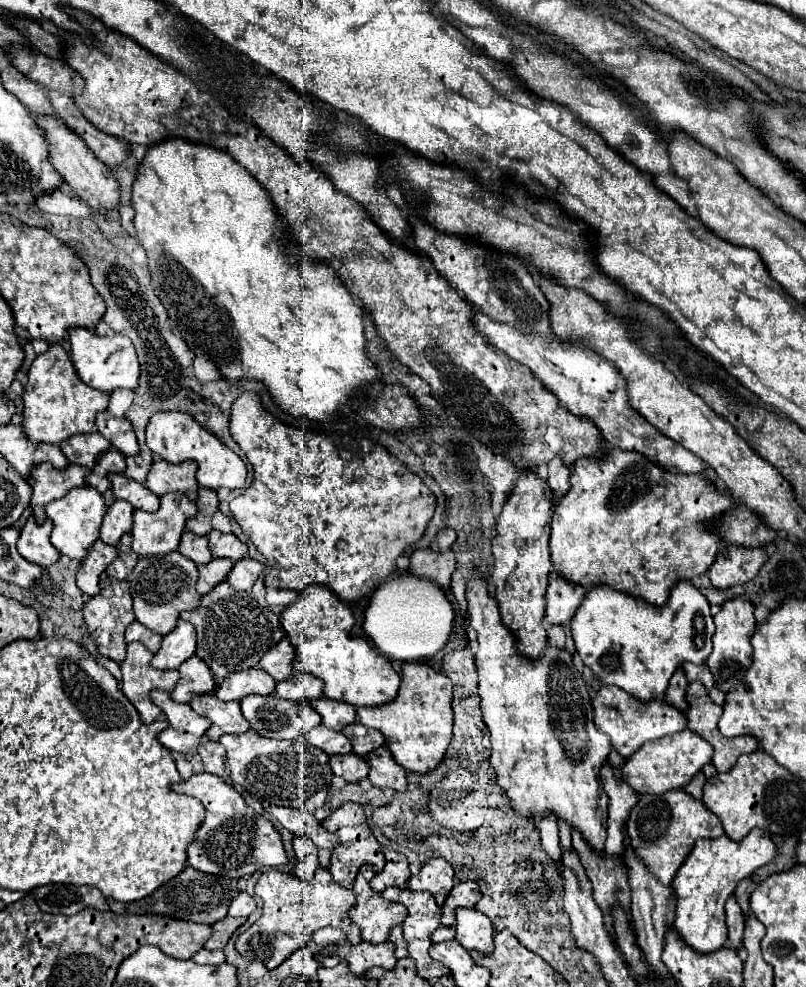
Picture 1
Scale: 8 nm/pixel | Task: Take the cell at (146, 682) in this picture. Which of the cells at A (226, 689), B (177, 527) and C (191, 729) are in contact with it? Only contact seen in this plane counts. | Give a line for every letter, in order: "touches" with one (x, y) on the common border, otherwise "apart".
A: apart
B: apart
C: touches (153, 701)

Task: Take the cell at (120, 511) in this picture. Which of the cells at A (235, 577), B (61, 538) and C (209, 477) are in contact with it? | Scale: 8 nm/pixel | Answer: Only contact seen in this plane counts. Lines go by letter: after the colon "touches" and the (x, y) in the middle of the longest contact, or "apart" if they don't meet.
A: apart
B: touches (101, 522)
C: apart

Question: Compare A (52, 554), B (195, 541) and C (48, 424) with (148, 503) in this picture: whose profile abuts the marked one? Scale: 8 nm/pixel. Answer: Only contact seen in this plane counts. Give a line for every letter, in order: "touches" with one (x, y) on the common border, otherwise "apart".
A: apart
B: apart
C: apart

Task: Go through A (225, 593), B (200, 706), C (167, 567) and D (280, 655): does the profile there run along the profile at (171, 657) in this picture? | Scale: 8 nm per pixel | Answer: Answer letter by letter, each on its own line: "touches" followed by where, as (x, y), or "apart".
A: touches (194, 630)
B: apart
C: touches (172, 629)
D: apart

